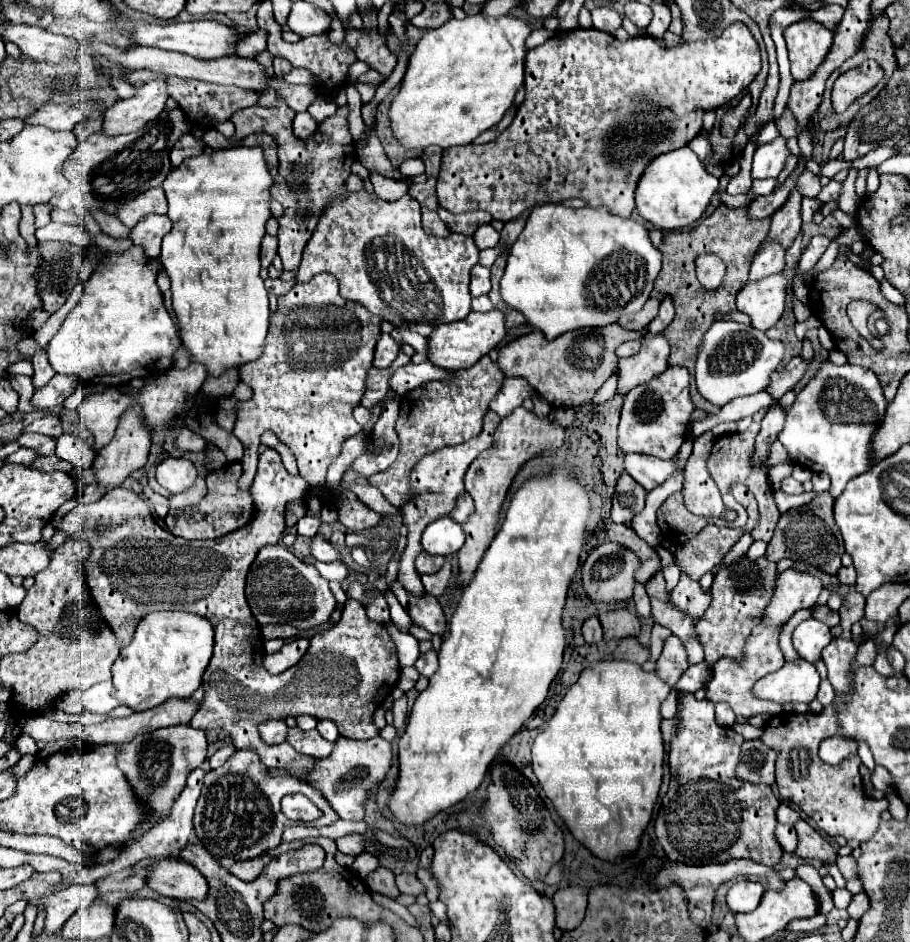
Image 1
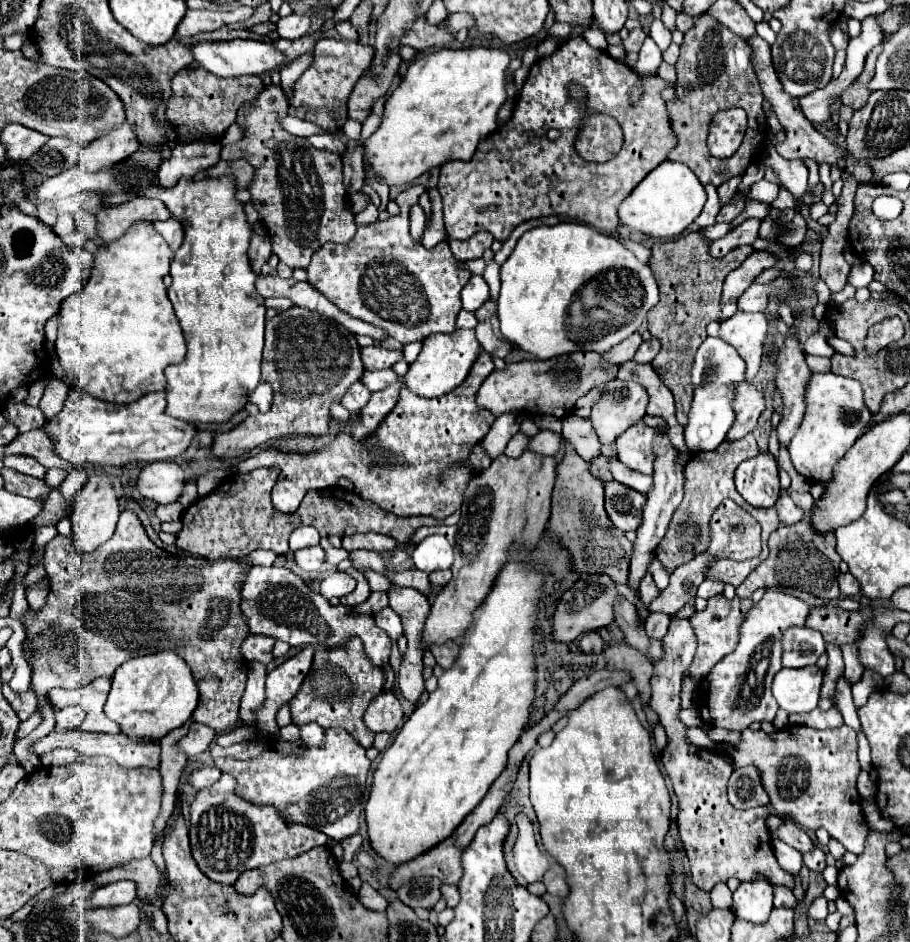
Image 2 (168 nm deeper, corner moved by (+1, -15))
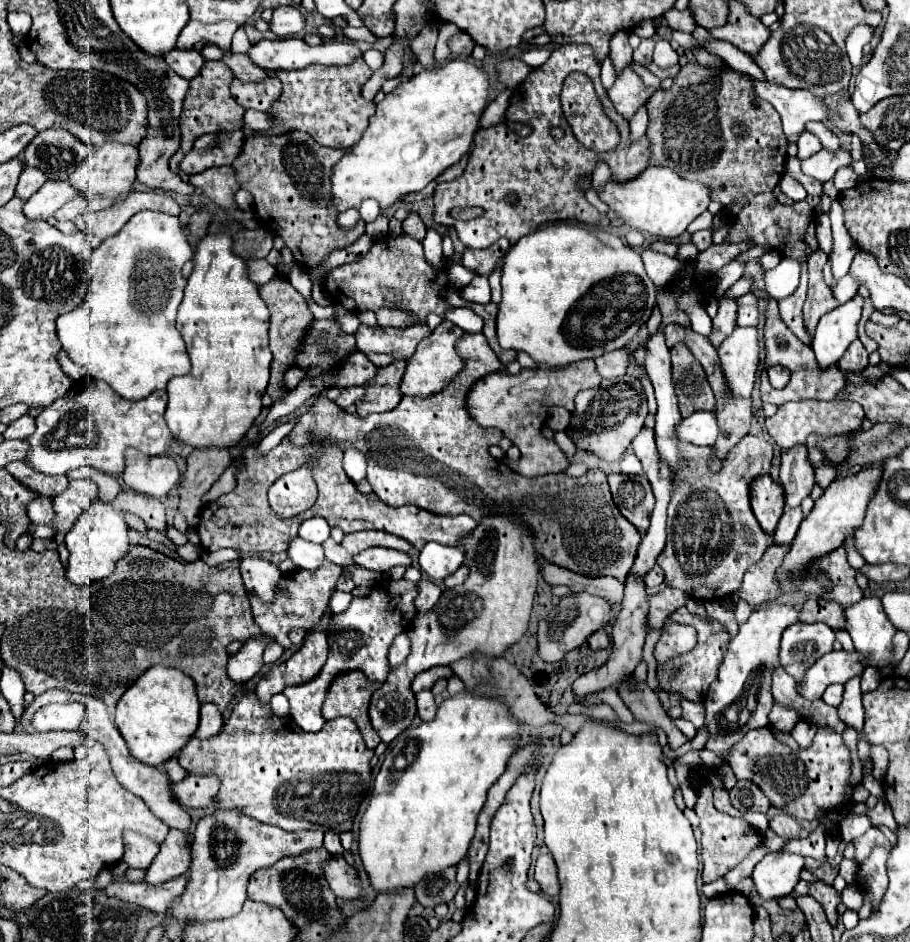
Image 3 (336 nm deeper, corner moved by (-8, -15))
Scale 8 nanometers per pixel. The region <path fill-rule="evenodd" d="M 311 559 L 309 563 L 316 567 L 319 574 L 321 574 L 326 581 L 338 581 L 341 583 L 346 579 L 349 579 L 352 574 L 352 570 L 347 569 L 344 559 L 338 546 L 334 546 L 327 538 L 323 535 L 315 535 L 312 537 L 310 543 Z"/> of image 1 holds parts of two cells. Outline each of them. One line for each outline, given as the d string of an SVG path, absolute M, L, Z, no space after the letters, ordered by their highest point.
M318 534L312 537L310 545L311 559L316 561L329 563L342 557L341 553L337 554L340 548L334 546L333 543L327 540L327 538L325 539L323 535Z
M343 557L329 563L309 559L309 563L316 567L319 574L321 574L326 581L338 581L339 583L349 579L352 574L352 570L349 571L349 569L347 569L347 565L343 562Z

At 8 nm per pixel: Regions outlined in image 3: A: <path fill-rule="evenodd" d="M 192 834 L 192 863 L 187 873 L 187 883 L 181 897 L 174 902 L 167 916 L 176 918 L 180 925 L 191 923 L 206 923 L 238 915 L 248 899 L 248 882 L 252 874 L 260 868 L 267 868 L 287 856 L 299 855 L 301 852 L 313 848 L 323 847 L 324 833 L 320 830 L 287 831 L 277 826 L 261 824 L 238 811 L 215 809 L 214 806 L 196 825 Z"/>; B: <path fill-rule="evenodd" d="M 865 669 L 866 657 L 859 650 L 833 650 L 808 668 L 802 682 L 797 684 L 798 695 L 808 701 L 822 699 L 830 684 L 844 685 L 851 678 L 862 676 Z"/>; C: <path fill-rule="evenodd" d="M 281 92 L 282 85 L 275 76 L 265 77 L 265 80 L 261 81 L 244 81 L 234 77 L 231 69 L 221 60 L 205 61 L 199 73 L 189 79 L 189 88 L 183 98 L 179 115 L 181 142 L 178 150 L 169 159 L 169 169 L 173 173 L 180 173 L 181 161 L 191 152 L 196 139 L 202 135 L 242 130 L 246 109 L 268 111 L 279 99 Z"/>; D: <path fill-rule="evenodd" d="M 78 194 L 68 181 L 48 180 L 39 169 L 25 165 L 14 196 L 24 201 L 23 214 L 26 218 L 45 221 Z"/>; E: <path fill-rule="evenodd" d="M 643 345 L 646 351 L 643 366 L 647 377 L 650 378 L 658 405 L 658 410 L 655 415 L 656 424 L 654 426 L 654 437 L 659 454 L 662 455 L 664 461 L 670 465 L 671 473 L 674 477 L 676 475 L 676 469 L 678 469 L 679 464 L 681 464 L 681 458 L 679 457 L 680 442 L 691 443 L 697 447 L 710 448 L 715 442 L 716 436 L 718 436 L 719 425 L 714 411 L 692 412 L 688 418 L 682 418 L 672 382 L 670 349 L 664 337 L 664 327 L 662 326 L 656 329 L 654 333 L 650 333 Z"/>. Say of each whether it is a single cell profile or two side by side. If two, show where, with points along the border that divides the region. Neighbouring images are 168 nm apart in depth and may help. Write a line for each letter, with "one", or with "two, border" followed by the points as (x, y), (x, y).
A: one
B: one
C: two, border (233, 76), (229, 86), (230, 94), (245, 109)
D: two, border (48, 180), (36, 190), (24, 201)
E: two, border (682, 418), (672, 431), (681, 441)

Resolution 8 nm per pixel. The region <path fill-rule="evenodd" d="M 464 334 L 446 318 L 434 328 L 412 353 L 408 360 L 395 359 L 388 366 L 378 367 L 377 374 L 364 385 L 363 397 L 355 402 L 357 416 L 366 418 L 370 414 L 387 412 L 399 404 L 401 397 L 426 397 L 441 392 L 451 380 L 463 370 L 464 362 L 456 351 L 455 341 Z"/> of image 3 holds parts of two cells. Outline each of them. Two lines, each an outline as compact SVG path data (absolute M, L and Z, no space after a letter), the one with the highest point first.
M445 318L426 339L417 345L415 353L412 353L411 357L406 360L405 372L399 385L401 397L423 398L441 392L443 387L449 385L464 367L464 362L456 351L455 344L462 334L464 331Z
M397 358L388 366L378 367L377 374L364 385L363 397L355 402L357 416L387 412L399 404L399 385L405 372L406 361Z

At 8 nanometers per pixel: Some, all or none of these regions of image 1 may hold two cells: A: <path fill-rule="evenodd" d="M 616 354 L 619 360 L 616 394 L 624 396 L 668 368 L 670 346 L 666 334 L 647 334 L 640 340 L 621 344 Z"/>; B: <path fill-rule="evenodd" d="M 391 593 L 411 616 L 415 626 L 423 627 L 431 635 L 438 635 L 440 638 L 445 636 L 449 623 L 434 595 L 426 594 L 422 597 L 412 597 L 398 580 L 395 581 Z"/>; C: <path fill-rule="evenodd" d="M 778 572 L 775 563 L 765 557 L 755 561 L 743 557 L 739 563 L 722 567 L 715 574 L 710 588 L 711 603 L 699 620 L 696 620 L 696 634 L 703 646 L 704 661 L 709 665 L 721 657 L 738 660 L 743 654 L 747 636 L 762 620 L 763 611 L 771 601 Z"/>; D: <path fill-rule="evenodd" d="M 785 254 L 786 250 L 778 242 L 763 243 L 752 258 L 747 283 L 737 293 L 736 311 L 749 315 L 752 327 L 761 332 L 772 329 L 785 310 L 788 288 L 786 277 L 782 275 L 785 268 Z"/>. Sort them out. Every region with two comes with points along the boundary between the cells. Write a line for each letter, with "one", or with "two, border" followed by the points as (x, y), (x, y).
A: two, border (644, 337), (637, 352), (619, 360)
B: one
C: one
D: two, border (781, 273), (771, 274), (759, 280), (748, 280)

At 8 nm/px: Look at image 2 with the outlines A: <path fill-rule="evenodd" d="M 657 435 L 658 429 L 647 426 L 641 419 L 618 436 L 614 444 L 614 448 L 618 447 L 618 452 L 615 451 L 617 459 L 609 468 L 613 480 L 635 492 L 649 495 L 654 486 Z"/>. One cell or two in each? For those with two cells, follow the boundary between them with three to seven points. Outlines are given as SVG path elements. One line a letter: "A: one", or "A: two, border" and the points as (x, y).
A: two, border (616, 459), (631, 469), (652, 475)

